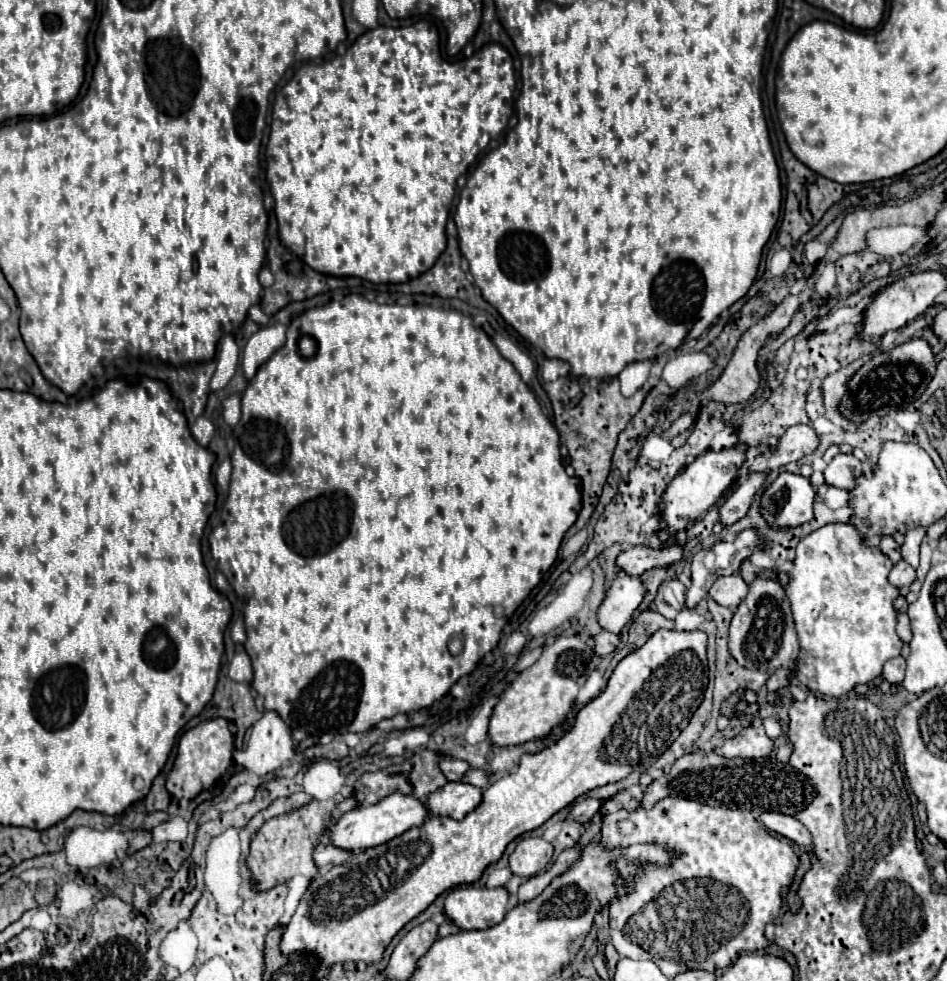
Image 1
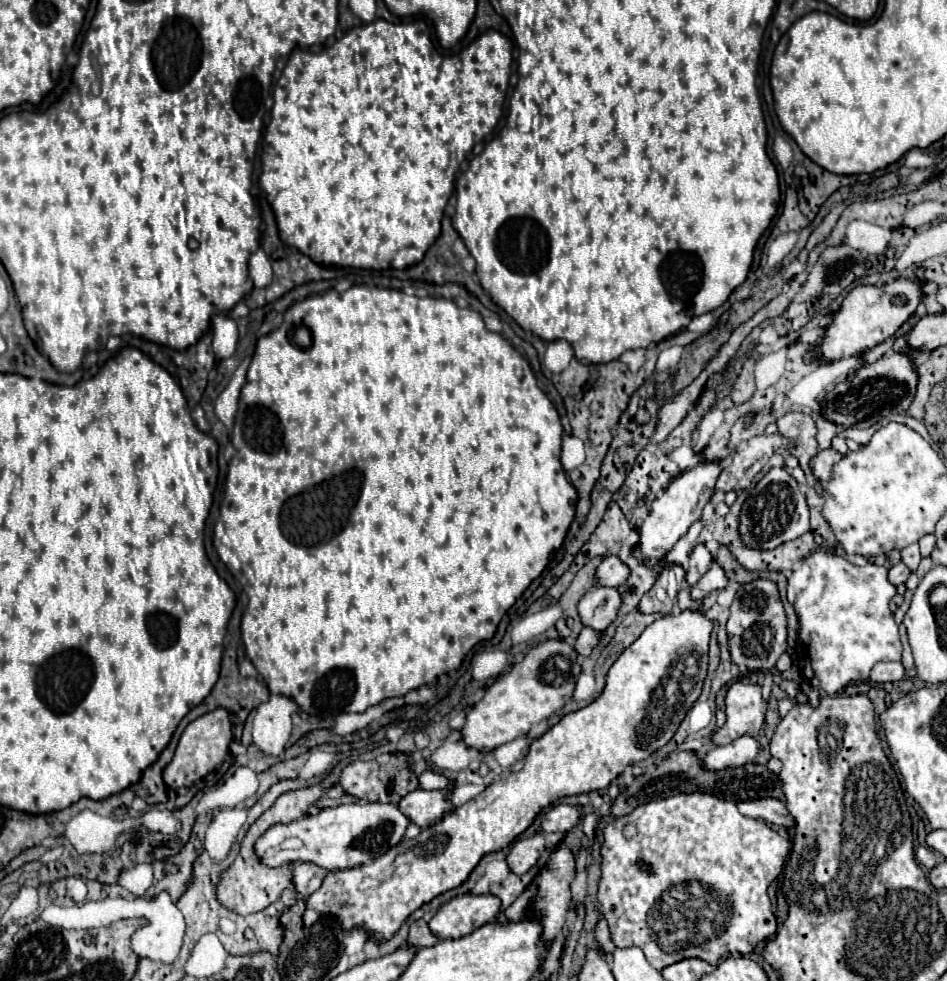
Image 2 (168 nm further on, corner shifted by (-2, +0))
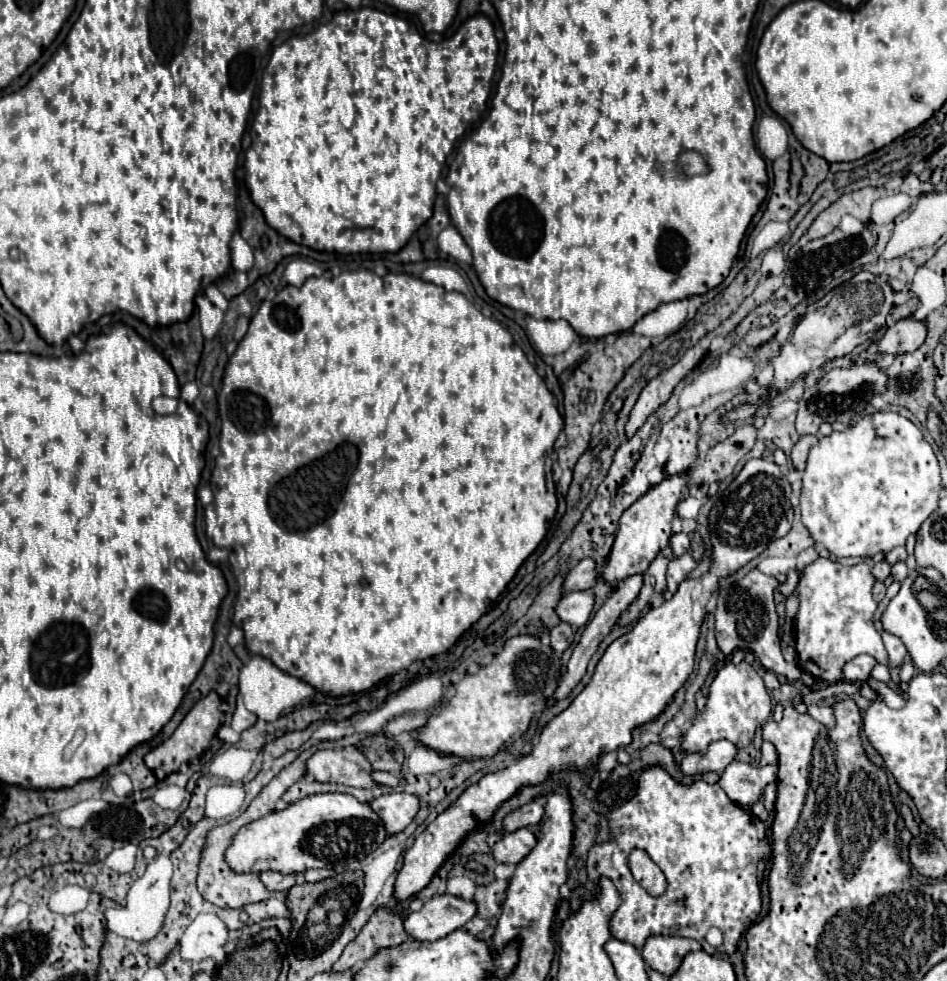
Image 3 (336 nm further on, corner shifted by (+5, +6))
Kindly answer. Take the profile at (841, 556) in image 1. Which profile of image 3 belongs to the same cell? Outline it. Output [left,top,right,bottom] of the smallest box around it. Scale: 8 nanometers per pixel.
[797,559,887,683]

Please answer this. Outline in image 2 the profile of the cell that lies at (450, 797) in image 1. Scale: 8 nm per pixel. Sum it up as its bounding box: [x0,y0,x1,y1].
[398,789,454,829]

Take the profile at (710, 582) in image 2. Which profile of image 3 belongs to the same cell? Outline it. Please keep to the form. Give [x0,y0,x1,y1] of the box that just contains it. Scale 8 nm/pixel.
[667,553,695,593]

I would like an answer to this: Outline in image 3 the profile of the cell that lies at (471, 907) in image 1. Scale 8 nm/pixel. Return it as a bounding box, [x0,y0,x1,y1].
[403,895,477,941]

